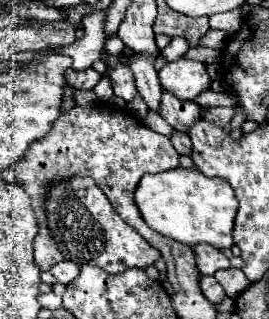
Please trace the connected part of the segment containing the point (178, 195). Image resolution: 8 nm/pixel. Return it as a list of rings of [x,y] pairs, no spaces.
[[[174,168],[168,172],[142,176],[134,202],[152,230],[162,236],[174,238],[186,246],[200,242],[212,244],[214,248],[232,248],[232,228],[238,210],[238,200],[232,186],[222,178],[208,178],[196,168]]]

